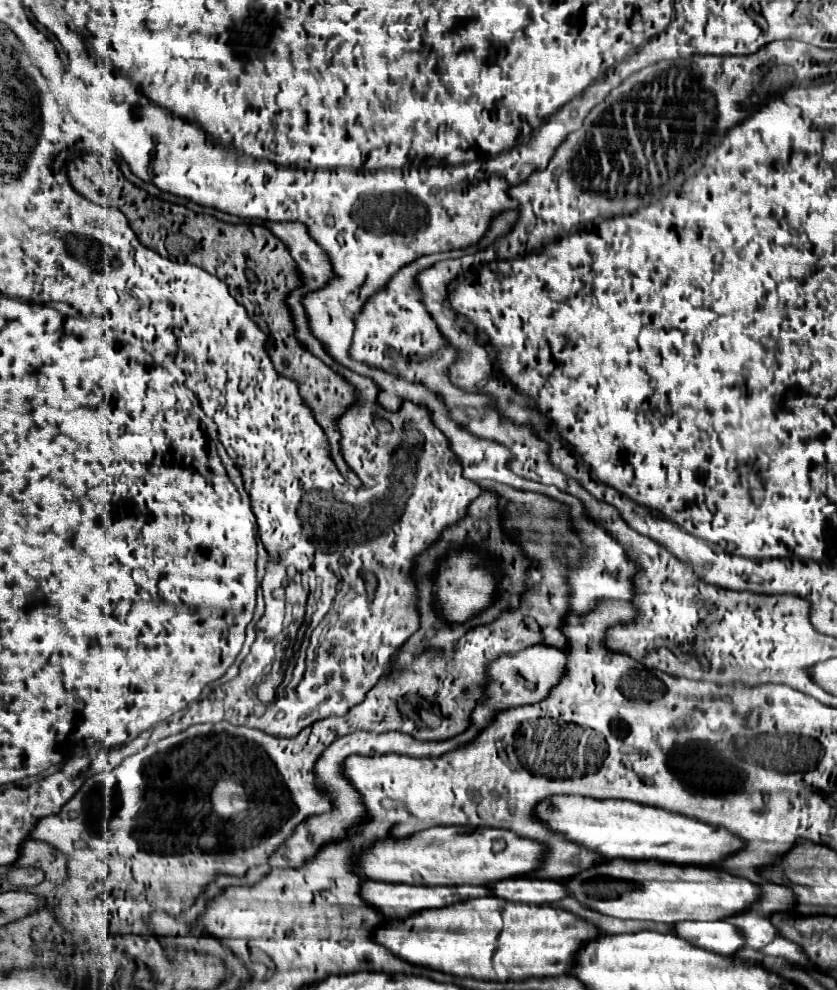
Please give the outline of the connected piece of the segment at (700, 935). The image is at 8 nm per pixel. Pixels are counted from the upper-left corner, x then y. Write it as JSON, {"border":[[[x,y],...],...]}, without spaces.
{"border":[[[680,921],[674,923],[672,933],[694,947],[718,953],[718,955],[734,955],[742,947],[742,935],[736,927],[724,921]]]}

